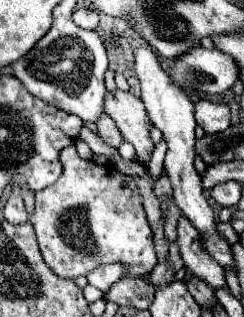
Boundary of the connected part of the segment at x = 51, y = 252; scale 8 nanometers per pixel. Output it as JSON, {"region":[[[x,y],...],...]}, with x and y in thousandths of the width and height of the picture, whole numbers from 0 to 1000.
{"region":[[[307,454],[250,473],[242,505],[258,517],[242,568],[143,612],[143,669],[127,675],[127,707],[143,713],[184,833],[250,877],[348,871],[389,839],[455,826],[537,833],[537,858],[520,871],[578,877],[611,864],[643,826],[643,801],[627,776],[627,732],[586,656],[586,625],[561,593],[561,568],[529,549],[504,549],[471,524],[406,524],[381,505],[340,505],[316,486]]]}

